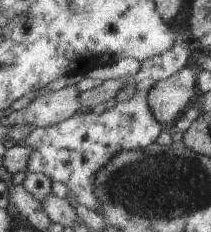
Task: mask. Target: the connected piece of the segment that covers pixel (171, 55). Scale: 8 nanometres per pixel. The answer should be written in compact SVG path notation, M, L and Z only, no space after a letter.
M177 35L177 43L161 56L141 61L141 67L135 75L136 91L132 99L118 102L117 105L102 114L92 111L80 111L60 123L43 128L33 128L26 139L17 142L31 147L26 171L43 173L52 183L60 181L69 191L69 198L75 204L82 204L88 209L99 211L99 199L96 192L97 173L109 161L124 150L148 148L160 135L160 125L148 101L150 89L174 72L186 67L192 60L190 42L186 35Z

